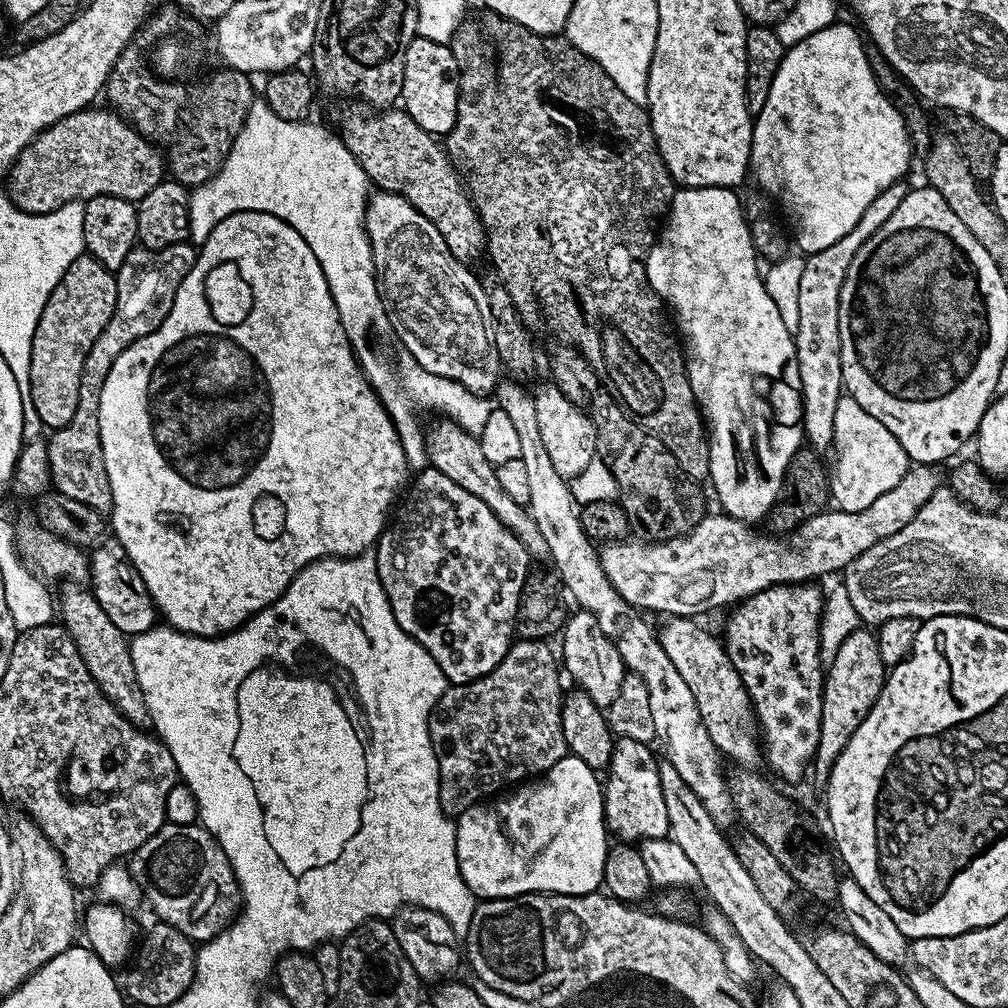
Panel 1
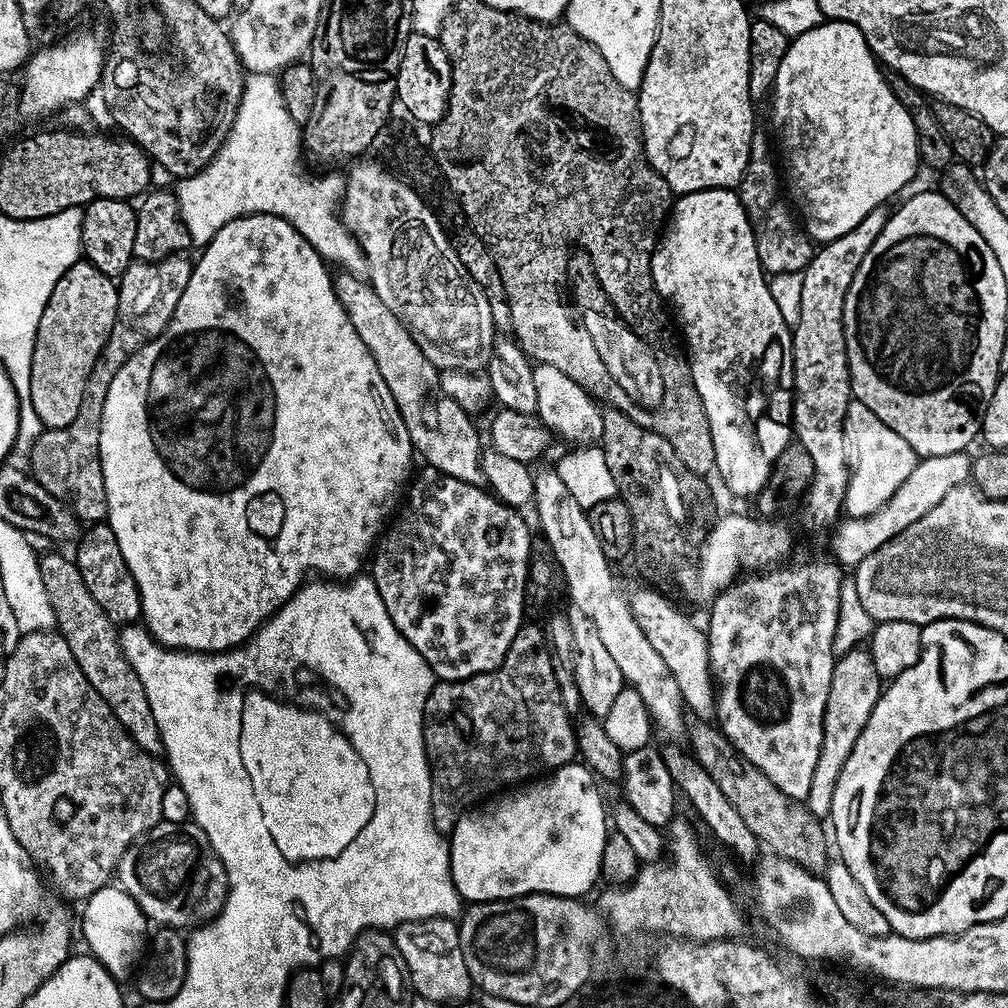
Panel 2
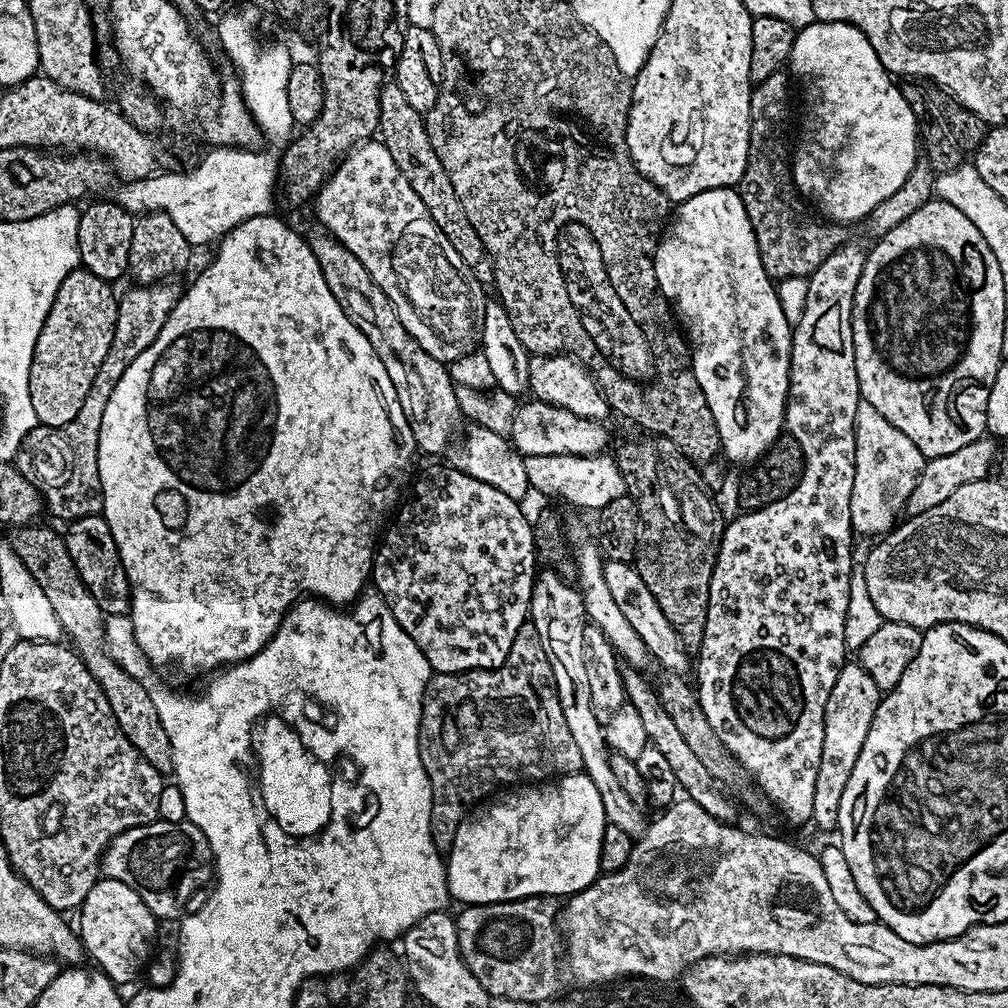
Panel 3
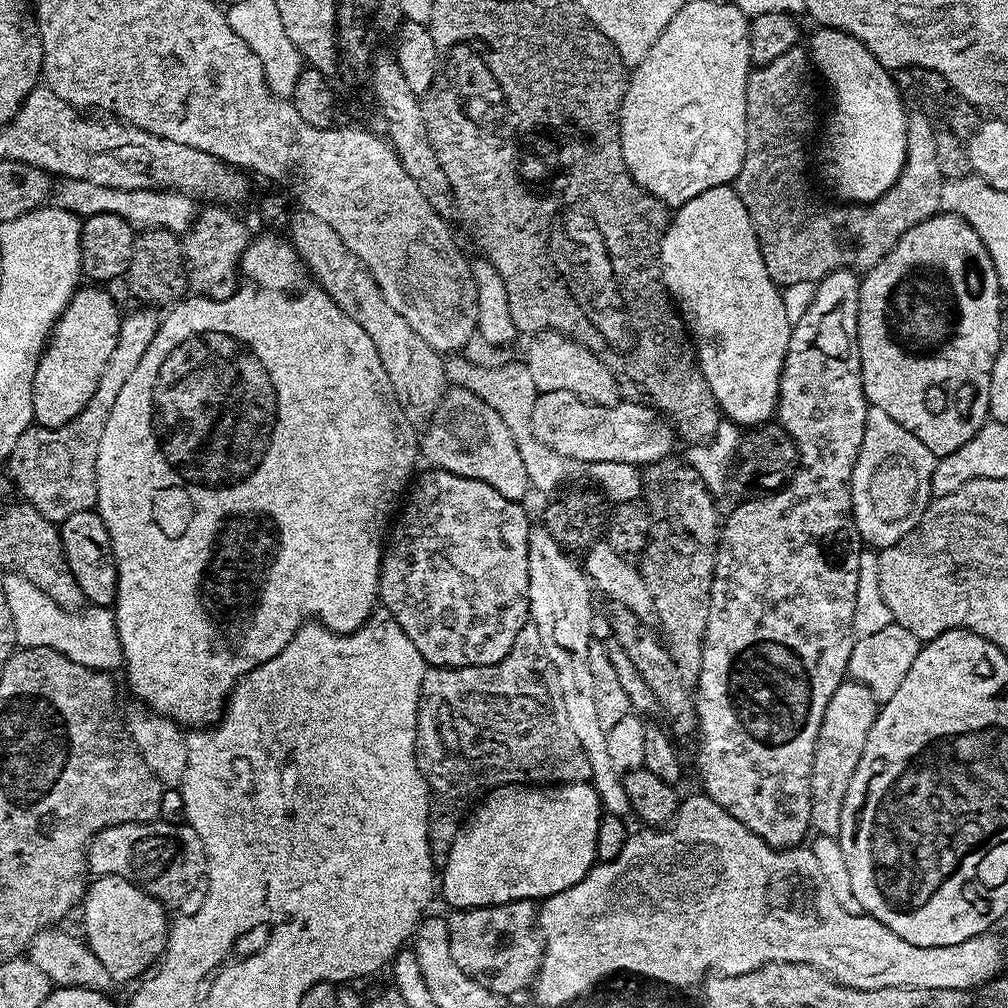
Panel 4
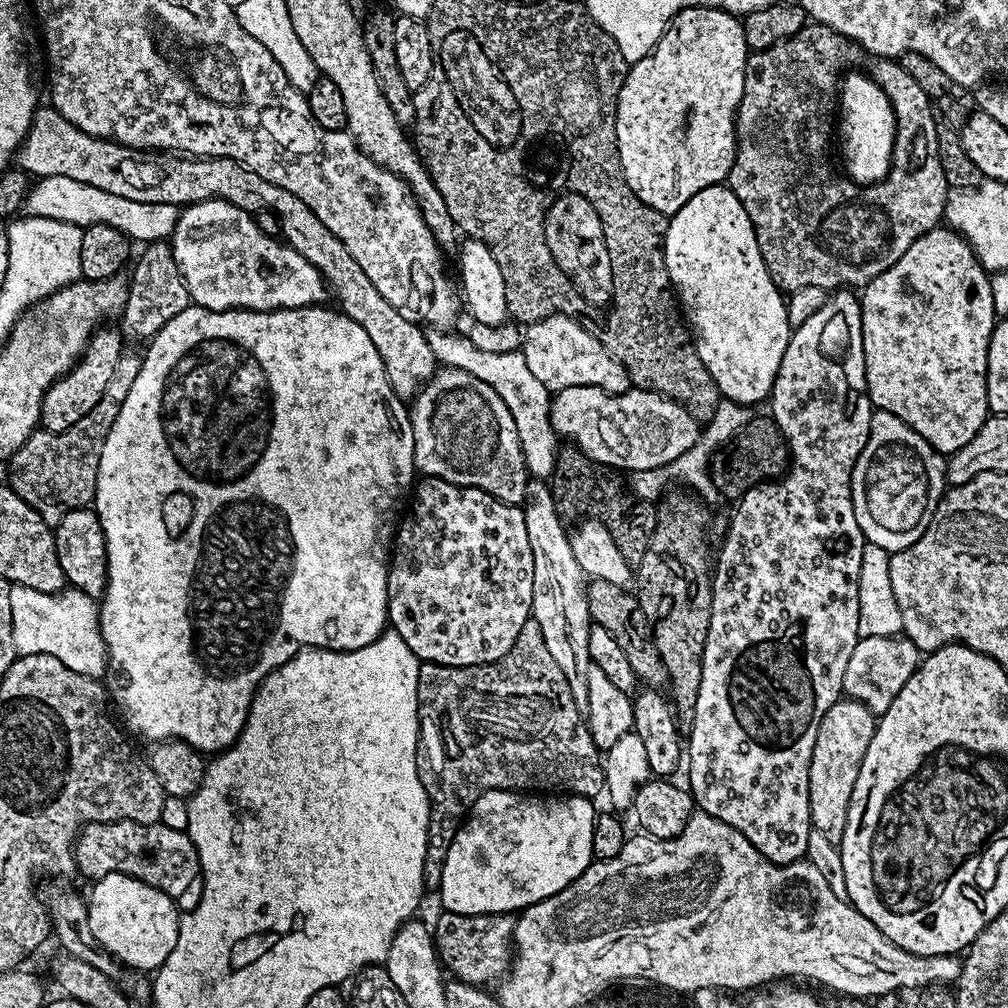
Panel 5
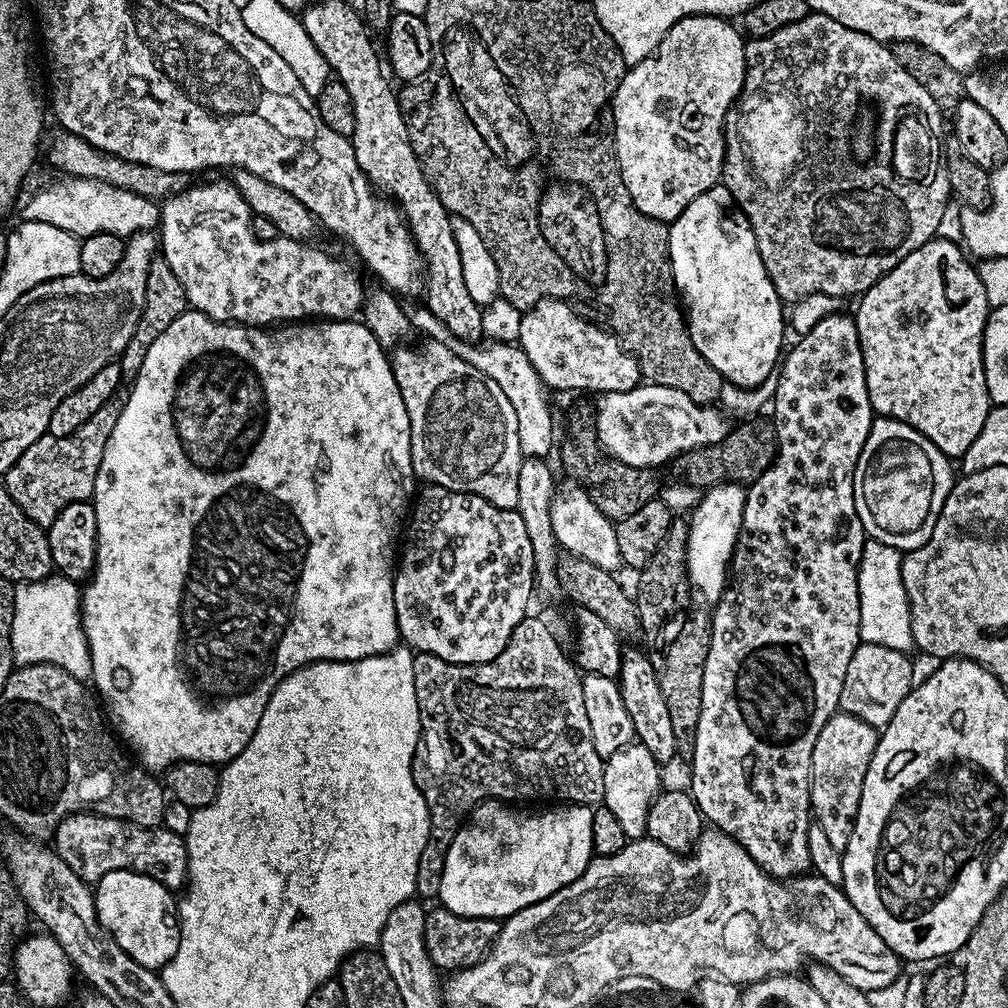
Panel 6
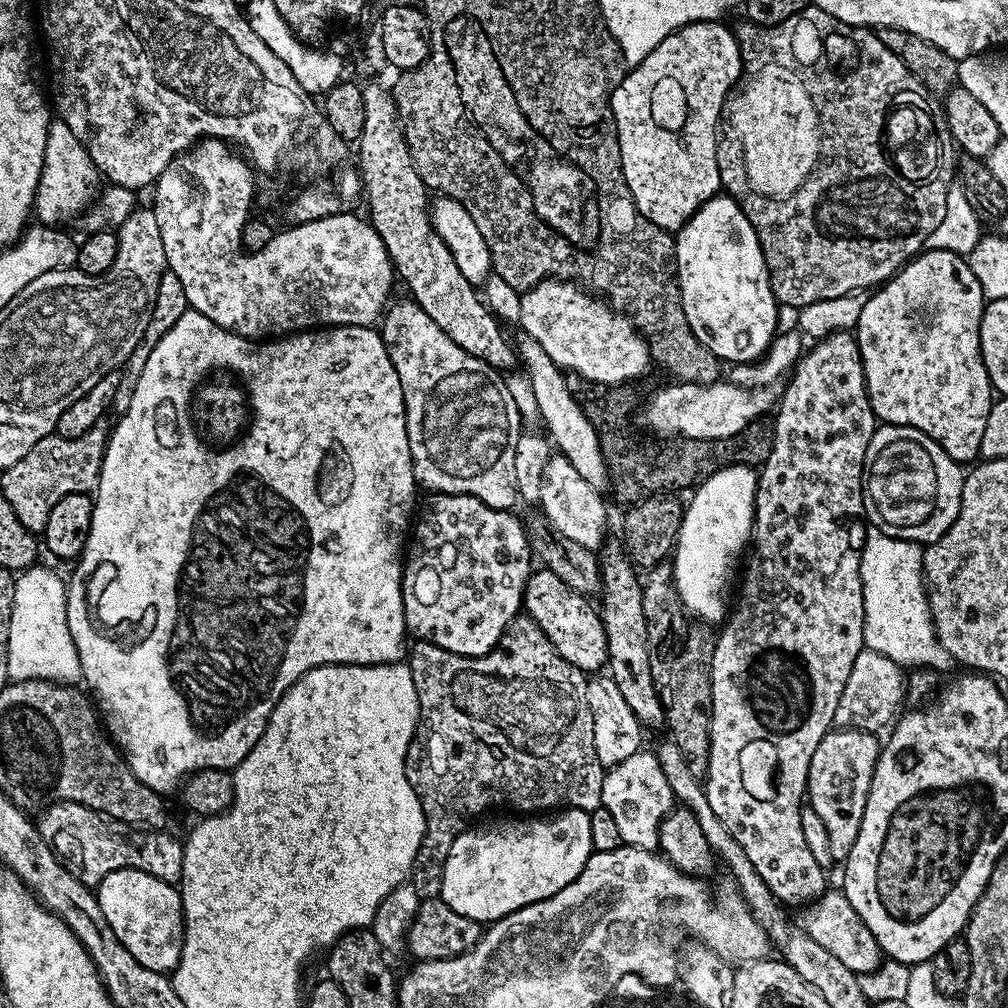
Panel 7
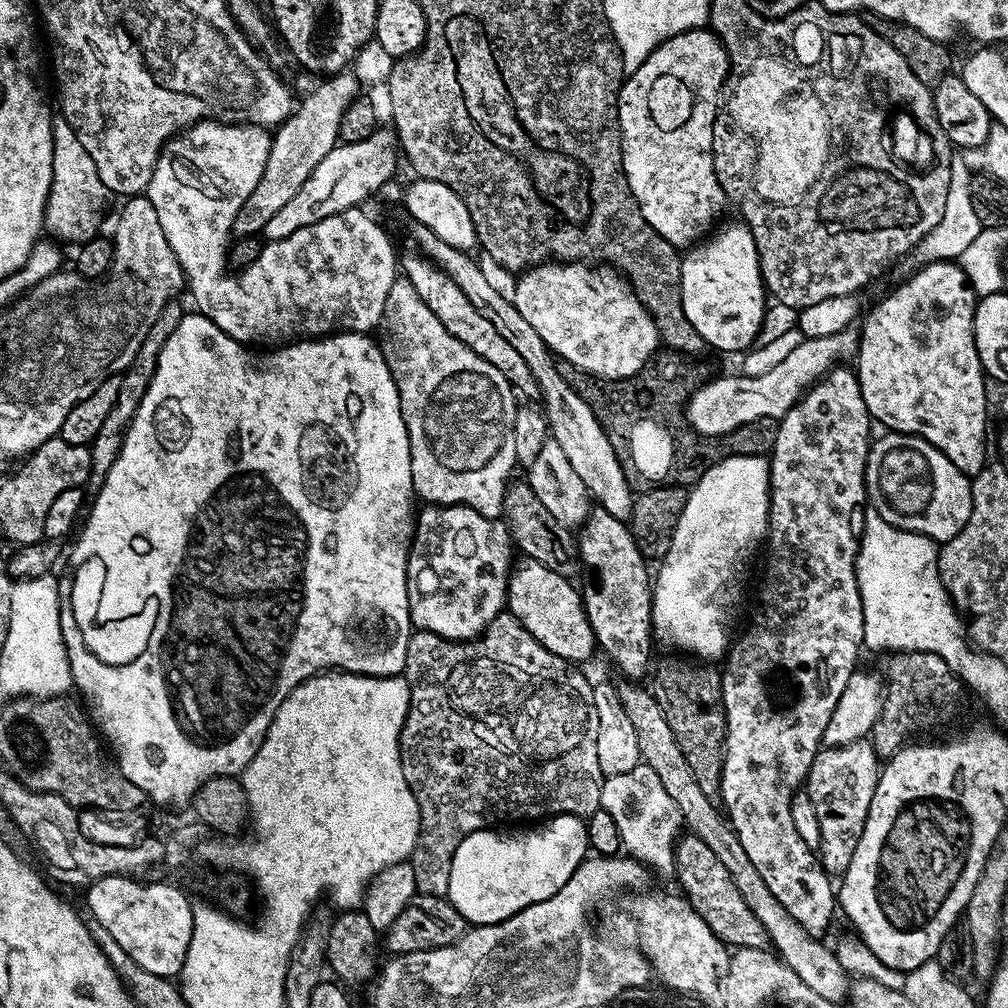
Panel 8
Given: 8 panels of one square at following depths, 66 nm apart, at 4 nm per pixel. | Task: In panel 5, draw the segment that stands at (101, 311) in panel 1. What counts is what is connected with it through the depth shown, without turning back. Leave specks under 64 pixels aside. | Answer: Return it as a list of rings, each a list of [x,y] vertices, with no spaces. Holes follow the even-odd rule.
[[[104,326],[100,333],[93,335],[88,341],[87,351],[80,357],[79,361],[72,367],[66,375],[55,380],[50,386],[50,390],[44,395],[42,410],[40,411],[40,424],[45,432],[61,432],[70,430],[74,422],[86,418],[94,406],[98,406],[98,398],[106,394],[106,385],[110,383],[110,378],[114,378],[114,370],[118,366],[122,355],[120,340],[122,336],[116,332],[112,326]]]

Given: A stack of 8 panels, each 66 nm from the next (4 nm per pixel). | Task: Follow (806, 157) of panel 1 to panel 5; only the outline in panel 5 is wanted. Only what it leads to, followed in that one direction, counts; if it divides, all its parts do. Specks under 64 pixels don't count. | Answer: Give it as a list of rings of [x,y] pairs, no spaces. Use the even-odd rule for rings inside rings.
[[[849,71],[838,89],[838,144],[844,155],[847,179],[856,184],[877,184],[892,164],[896,137],[896,115],[890,98],[876,85],[871,75]]]

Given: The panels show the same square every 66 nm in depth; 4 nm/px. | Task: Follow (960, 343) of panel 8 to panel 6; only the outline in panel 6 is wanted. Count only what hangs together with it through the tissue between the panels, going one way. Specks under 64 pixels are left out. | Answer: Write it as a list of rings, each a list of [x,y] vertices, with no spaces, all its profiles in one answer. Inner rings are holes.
[[[927,240],[866,289],[858,303],[854,319],[873,413],[908,424],[949,458],[963,457],[970,442],[978,438],[990,407],[984,373],[984,327],[990,307],[984,284],[965,249],[955,240]]]

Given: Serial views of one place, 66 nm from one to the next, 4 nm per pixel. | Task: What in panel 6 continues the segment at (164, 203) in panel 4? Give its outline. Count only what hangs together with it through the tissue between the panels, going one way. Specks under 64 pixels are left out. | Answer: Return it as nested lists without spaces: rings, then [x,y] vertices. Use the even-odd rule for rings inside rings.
[[[64,178],[58,184],[48,184],[41,192],[36,192],[24,204],[20,212],[21,221],[46,222],[66,230],[77,238],[90,234],[109,232],[125,238],[136,232],[152,230],[160,223],[161,205],[155,199],[139,196],[125,188],[119,188],[97,180]]]

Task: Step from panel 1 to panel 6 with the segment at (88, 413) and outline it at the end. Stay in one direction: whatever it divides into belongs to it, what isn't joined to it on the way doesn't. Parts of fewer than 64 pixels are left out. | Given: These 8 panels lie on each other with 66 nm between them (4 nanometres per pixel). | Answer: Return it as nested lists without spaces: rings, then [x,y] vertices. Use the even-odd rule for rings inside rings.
[[[123,399],[108,400],[88,421],[82,422],[82,426],[74,430],[74,434],[46,434],[38,438],[38,442],[31,444],[18,459],[7,465],[8,473],[2,476],[2,483],[10,498],[18,502],[26,518],[47,530],[66,506],[79,500],[92,500],[94,482],[98,478],[98,466],[102,462],[106,442],[110,442],[110,434],[114,426],[118,426],[118,418],[123,408]]]

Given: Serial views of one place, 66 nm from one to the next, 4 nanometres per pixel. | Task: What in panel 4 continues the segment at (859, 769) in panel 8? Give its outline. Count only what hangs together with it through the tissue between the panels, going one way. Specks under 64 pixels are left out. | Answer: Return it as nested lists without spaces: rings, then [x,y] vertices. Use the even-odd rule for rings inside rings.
[[[848,678],[830,694],[830,702],[826,702],[826,714],[822,718],[822,726],[816,739],[816,753],[812,763],[810,778],[810,818],[811,827],[819,835],[839,837],[842,826],[842,802],[846,802],[846,790],[850,790],[850,778],[854,778],[854,770],[858,770],[858,758],[862,758],[862,750],[866,750],[866,742],[870,734],[870,726],[874,726],[878,702],[866,686]]]

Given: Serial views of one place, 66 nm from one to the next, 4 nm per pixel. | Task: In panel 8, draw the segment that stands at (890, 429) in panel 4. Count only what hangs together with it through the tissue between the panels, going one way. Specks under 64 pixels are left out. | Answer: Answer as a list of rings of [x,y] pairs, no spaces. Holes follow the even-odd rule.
[[[891,430],[877,435],[871,441],[868,449],[868,469],[864,472],[866,496],[871,507],[882,519],[896,528],[907,532],[917,532],[923,536],[929,536],[931,540],[943,542],[954,538],[966,522],[970,522],[970,510],[972,509],[972,482],[965,476],[946,454],[939,452],[930,442],[926,442],[921,436],[907,436],[904,432]]]

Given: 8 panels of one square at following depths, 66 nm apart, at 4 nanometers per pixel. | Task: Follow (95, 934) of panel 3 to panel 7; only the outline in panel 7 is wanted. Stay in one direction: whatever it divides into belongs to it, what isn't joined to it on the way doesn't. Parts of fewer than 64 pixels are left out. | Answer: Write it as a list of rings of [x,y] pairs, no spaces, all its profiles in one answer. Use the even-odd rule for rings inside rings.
[[[134,868],[112,871],[96,886],[96,898],[111,930],[137,962],[148,970],[169,973],[180,963],[184,913],[179,889]]]

